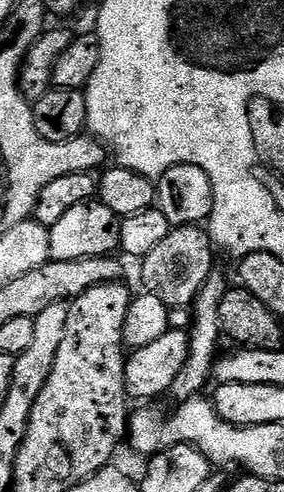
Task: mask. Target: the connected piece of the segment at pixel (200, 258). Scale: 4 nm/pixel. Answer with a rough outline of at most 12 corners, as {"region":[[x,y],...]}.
{"region":[[175,226],[141,259],[145,293],[193,307],[216,268],[202,226]]}

